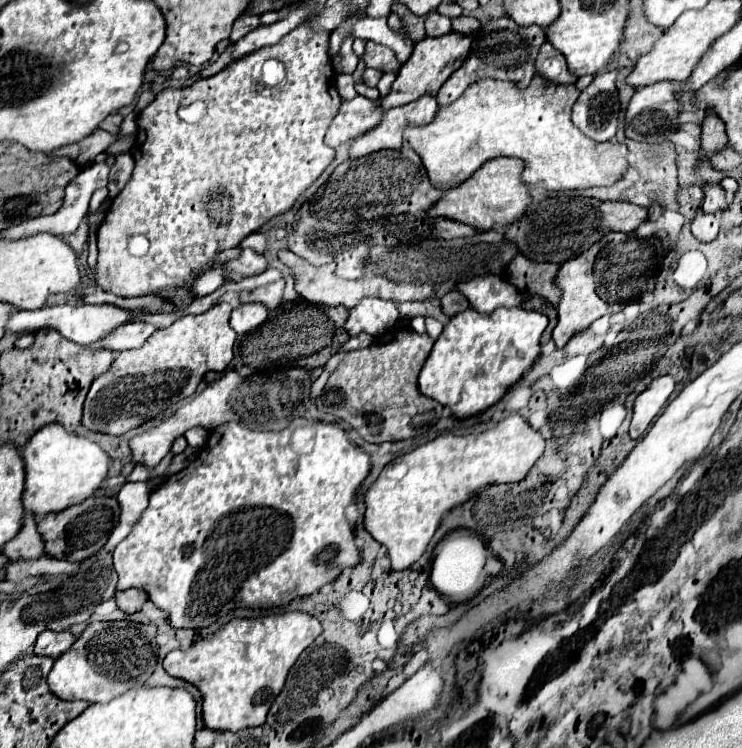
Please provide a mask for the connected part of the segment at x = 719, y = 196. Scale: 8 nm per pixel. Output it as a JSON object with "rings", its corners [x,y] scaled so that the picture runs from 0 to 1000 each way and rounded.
{"rings":[[[951,249],[949,254],[951,265],[949,265],[949,273],[946,273],[946,281],[951,286],[965,286],[965,283],[973,283],[978,281],[978,262],[976,262],[976,254],[970,249]]]}

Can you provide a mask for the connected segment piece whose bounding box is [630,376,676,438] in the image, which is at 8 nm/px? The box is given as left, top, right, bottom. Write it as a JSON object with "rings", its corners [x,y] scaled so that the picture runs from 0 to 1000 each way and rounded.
{"rings":[[[892,503],[884,505],[854,537],[854,559],[849,567],[849,583],[860,586],[865,583],[873,570],[881,564],[881,559],[889,553],[895,540],[900,537],[903,527],[908,524],[908,505],[906,503]]]}

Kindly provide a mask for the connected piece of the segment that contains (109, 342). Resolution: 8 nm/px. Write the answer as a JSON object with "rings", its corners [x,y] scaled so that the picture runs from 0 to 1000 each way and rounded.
{"rings":[[[191,430],[167,433],[167,439],[156,439],[151,449],[140,449],[140,455],[129,455],[129,460],[121,460],[121,465],[140,465],[148,471],[181,468],[181,465],[189,465],[208,441],[210,436],[205,433],[191,433]]]}

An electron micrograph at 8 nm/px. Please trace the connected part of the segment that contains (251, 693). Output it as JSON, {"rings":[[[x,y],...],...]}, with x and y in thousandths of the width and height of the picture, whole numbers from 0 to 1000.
{"rings":[[[404,816],[383,818],[375,824],[350,824],[350,826],[315,826],[302,834],[286,853],[261,858],[251,869],[232,869],[221,880],[221,896],[229,904],[259,912],[272,925],[272,963],[283,976],[310,976],[321,979],[329,973],[342,973],[356,968],[358,955],[369,933],[380,925],[385,904],[402,877],[434,848],[434,834]]]}

